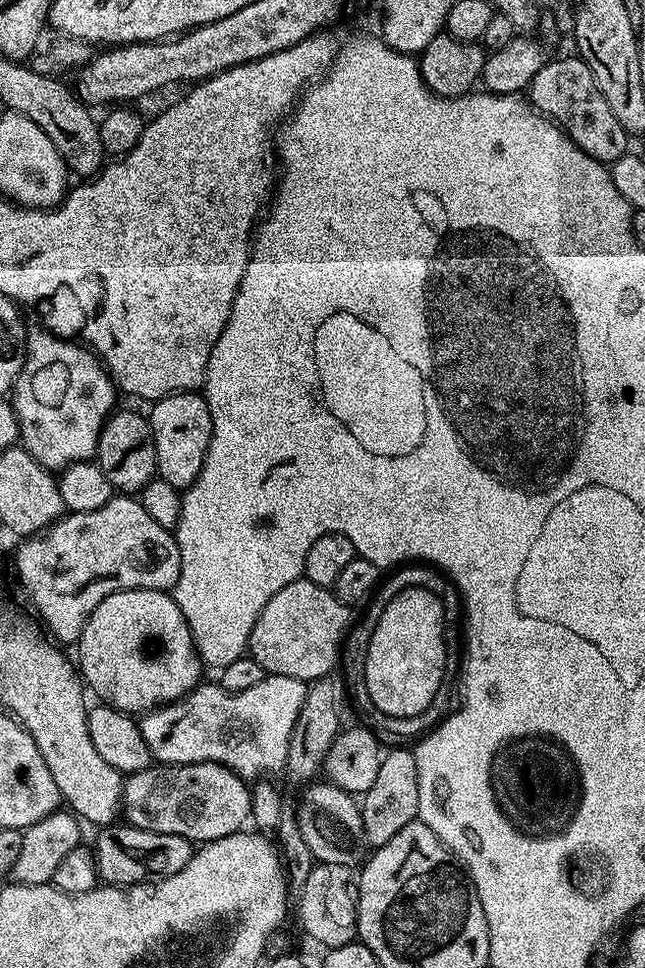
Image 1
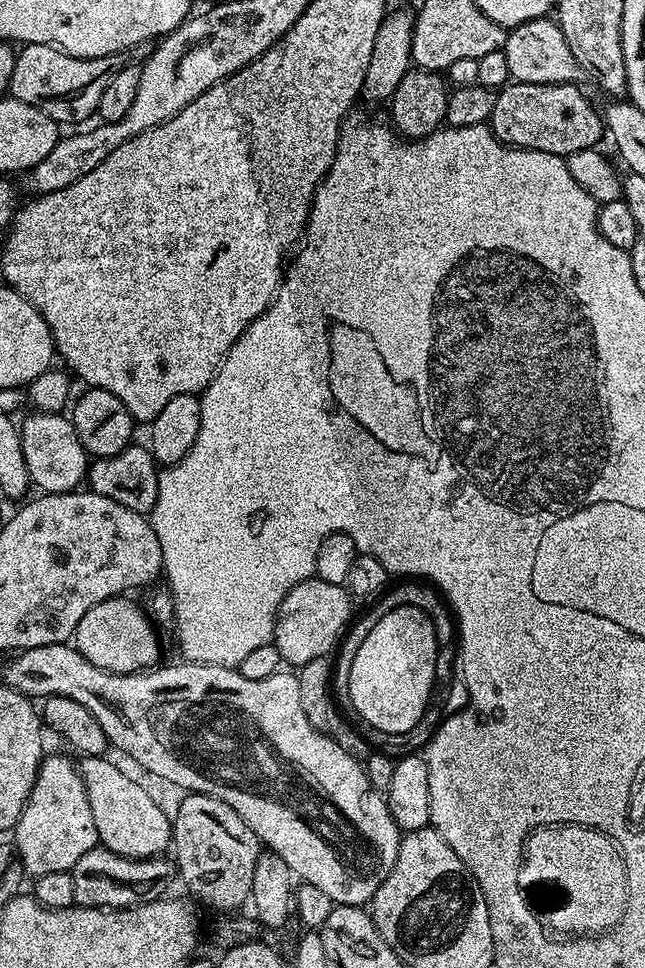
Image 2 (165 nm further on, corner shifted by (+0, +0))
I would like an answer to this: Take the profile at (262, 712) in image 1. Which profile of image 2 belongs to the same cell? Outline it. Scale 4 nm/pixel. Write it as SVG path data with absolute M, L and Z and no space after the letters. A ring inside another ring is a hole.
M71 643L55 644L54 646L38 646L37 648L26 648L22 652L15 653L12 660L4 668L3 683L9 688L16 689L23 696L29 698L47 698L50 696L61 696L62 698L74 698L94 718L98 718L98 726L106 734L109 745L118 747L119 750L126 750L142 766L146 766L153 774L158 774L167 781L174 782L177 786L182 786L188 794L200 792L204 796L213 796L226 806L230 806L254 830L254 834L259 838L261 845L267 851L273 852L282 858L283 862L289 867L293 877L299 878L303 883L310 886L316 886L323 893L328 894L333 902L337 904L354 904L364 906L371 901L372 896L386 882L386 874L394 870L394 858L398 858L398 846L400 845L401 830L394 822L394 818L388 809L388 802L385 793L379 792L372 786L365 765L360 764L347 752L341 745L342 743L323 736L314 726L310 726L310 718L302 711L302 701L298 698L298 682L293 673L288 670L275 672L270 678L261 678L258 682L250 678L242 678L240 671L226 666L210 666L209 664L189 664L179 662L180 664L168 664L157 666L151 670L142 672L131 672L130 674L114 674L113 672L104 672L94 662L86 659Z

